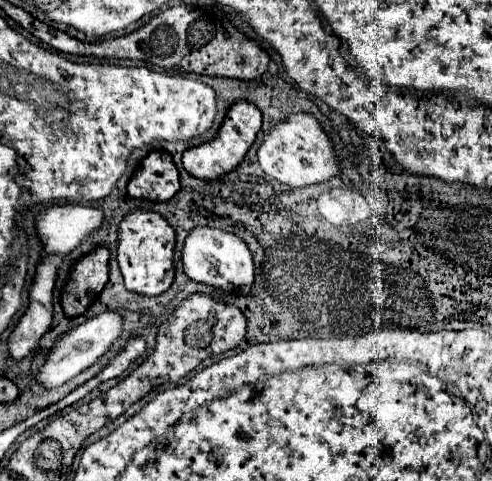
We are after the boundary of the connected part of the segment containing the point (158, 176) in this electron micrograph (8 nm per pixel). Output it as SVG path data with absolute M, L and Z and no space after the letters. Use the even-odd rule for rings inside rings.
M154 149L140 161L128 183L128 195L134 199L168 201L180 189L178 179L172 155L164 149Z

